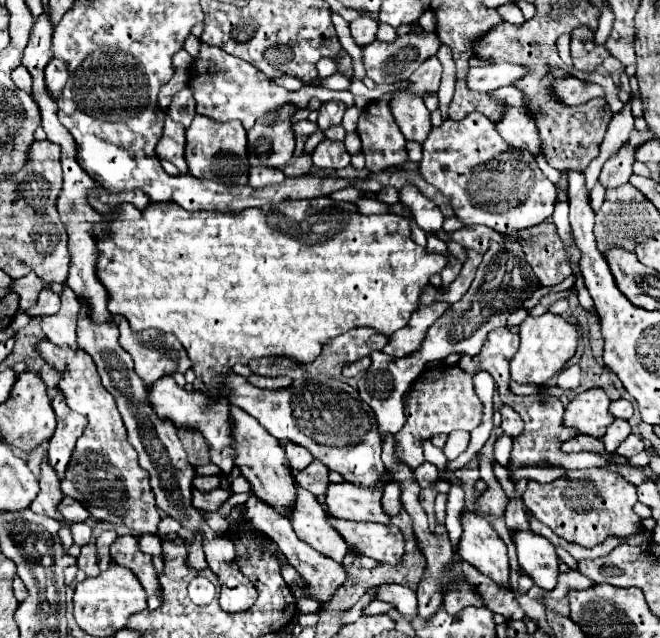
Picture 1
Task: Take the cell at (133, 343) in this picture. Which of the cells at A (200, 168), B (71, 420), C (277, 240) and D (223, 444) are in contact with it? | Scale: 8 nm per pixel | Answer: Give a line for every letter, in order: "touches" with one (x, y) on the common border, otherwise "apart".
A: apart
B: apart
C: touches (158, 332)
D: touches (158, 378)

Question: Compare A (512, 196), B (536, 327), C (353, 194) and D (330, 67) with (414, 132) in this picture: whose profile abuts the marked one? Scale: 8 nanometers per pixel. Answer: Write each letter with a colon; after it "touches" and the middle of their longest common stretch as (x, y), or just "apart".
A: touches (427, 135)
B: apart
C: apart
D: apart

